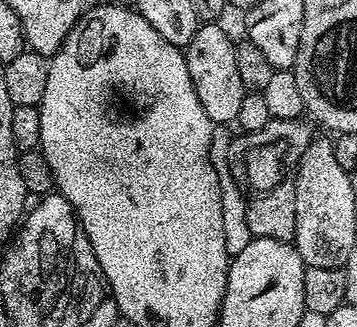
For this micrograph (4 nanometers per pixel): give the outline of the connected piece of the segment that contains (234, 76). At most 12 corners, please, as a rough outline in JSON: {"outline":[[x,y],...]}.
{"outline":[[203,22],[184,48],[204,113],[230,125],[248,92],[235,40]]}

